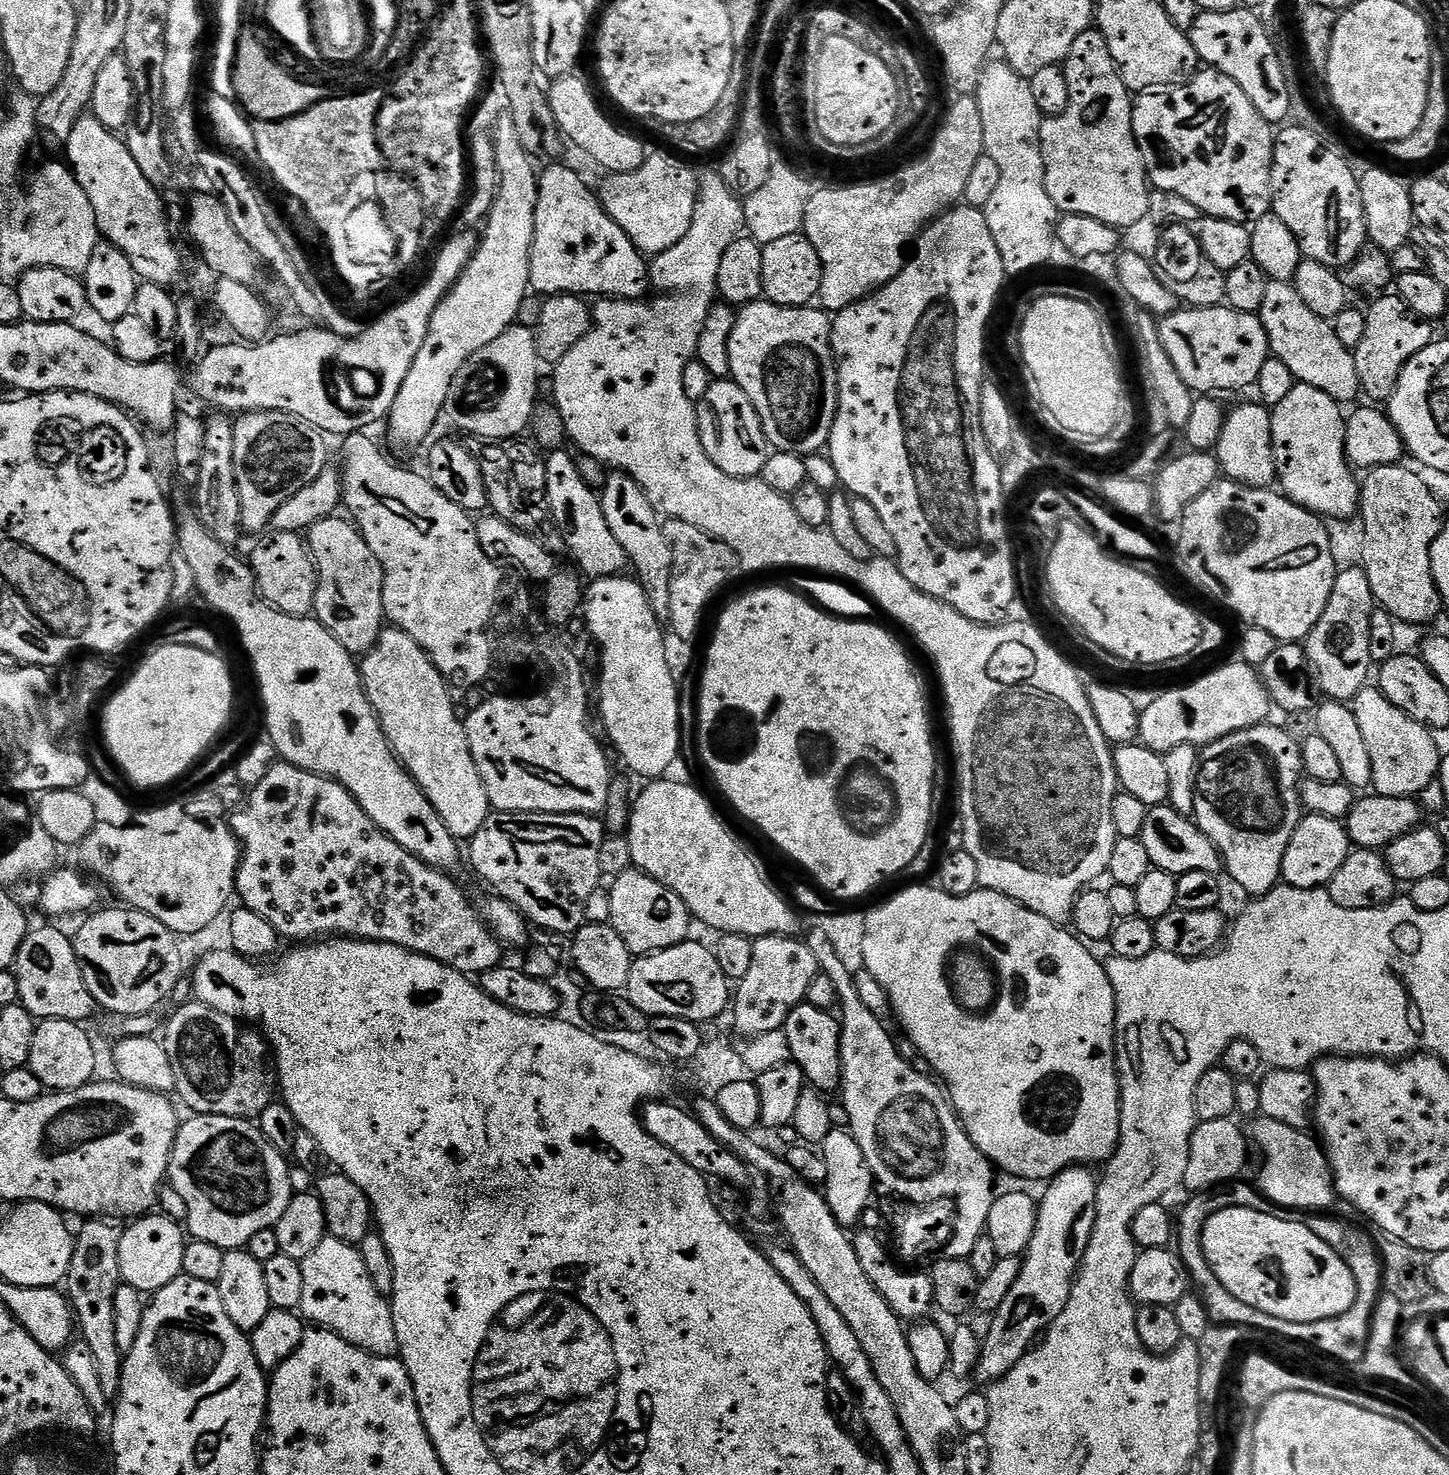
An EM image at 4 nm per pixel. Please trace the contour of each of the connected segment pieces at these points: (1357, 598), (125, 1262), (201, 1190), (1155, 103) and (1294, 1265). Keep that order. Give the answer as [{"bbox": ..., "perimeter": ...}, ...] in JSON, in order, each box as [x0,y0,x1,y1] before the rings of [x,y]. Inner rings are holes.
[{"bbox":[1306,567,1377,702],"perimeter":[[[1363,567],[1337,571],[1334,590],[1330,590],[1330,602],[1326,602],[1318,626],[1314,626],[1306,641],[1319,691],[1327,699],[1351,702],[1369,683],[1368,671],[1374,668],[1370,658],[1370,618],[1377,607],[1370,590],[1370,578],[1366,578]]]},{"bbox":[118,1214,186,1294],"perimeter":[[[145,1214],[133,1219],[122,1234],[122,1246],[118,1246],[120,1279],[145,1294],[162,1290],[184,1271],[182,1254],[186,1232],[177,1221],[163,1214]]]},{"bbox":[167,1116,294,1250],"perimeter":[[[202,1116],[185,1119],[176,1131],[174,1146],[168,1163],[167,1179],[170,1187],[178,1190],[186,1201],[188,1219],[186,1232],[193,1240],[211,1242],[225,1250],[240,1250],[258,1234],[258,1230],[275,1228],[278,1218],[286,1214],[294,1195],[292,1176],[288,1173],[285,1153],[274,1150],[251,1120],[226,1118],[225,1116]]]},{"bbox":[1132,67,1274,224],"perimeter":[[[1205,67],[1183,84],[1141,92],[1132,105],[1132,125],[1155,191],[1178,194],[1178,198],[1186,198],[1186,202],[1198,206],[1205,216],[1226,218],[1239,224],[1254,222],[1272,212],[1274,128],[1254,110],[1254,102],[1242,94],[1242,86],[1238,86],[1234,78],[1226,78],[1226,74],[1215,68]]]},{"bbox":[1200,1208,1356,1324],"perimeter":[[[1227,1208],[1218,1210],[1218,1214],[1209,1218],[1202,1230],[1200,1250],[1215,1283],[1226,1289],[1235,1300],[1241,1300],[1247,1308],[1255,1308],[1286,1322],[1309,1324],[1346,1314],[1356,1301],[1356,1279],[1350,1266],[1346,1266],[1340,1255],[1299,1219],[1283,1220],[1276,1215],[1249,1208]]]}]

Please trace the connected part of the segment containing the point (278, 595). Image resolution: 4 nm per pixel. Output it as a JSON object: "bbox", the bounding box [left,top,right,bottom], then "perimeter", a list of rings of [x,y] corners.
{"bbox":[250,531,316,616],"perimeter":[[[269,531],[261,535],[256,544],[256,549],[250,555],[252,573],[256,576],[256,587],[260,589],[261,596],[272,607],[291,616],[308,616],[316,606],[316,559],[308,549],[305,537],[299,532]]]}

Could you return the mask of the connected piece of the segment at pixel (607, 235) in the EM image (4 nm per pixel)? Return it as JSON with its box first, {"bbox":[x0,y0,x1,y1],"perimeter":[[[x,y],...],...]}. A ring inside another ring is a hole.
{"bbox":[529,162,650,300],"perimeter":[[[552,162],[545,172],[539,173],[539,188],[536,214],[536,229],[534,230],[532,253],[530,254],[530,272],[529,282],[531,289],[542,296],[549,295],[579,295],[586,298],[613,298],[624,300],[643,299],[647,295],[650,288],[650,264],[646,259],[645,253],[634,246],[634,242],[626,234],[626,230],[622,230],[622,226],[618,226],[618,222],[614,222],[614,218],[608,216],[608,211],[604,209],[600,203],[600,197],[595,191],[588,189],[588,184],[575,172],[572,168],[567,168],[564,164],[556,164],[560,162]]]}

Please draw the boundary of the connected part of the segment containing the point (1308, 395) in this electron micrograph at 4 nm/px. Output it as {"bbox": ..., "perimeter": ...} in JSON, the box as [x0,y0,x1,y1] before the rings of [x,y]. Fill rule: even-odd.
{"bbox":[1271,382,1361,521],"perimeter":[[[1296,382],[1290,394],[1271,409],[1272,449],[1279,491],[1307,512],[1314,512],[1329,521],[1355,517],[1360,506],[1361,481],[1348,463],[1348,457],[1344,455],[1346,416],[1343,411],[1340,413],[1340,408],[1341,405],[1334,398],[1330,398],[1330,394],[1322,394],[1322,390],[1314,386]]]}

